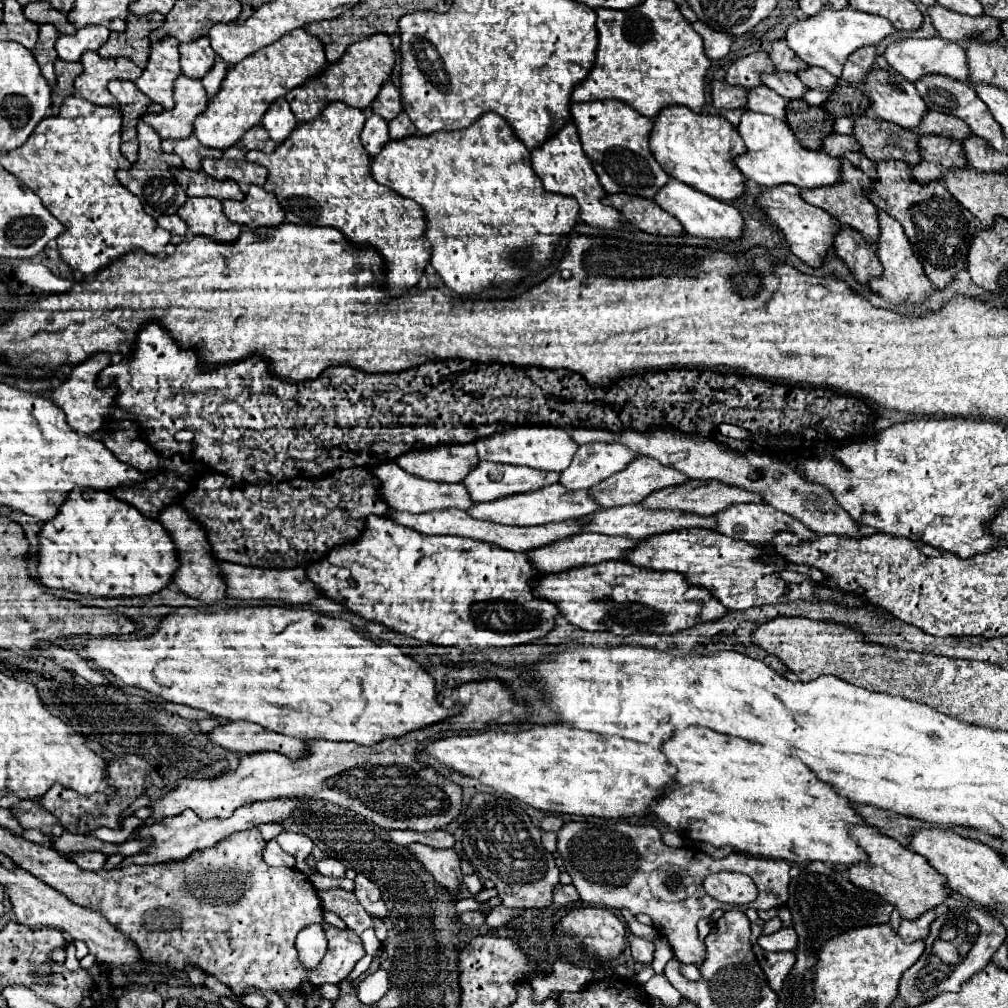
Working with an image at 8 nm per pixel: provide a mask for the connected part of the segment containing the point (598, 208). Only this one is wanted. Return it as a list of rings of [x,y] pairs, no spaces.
[[[568,122],[546,144],[532,150],[532,168],[542,178],[542,184],[546,186],[546,190],[550,190],[552,194],[572,196],[572,198],[578,200],[578,204],[580,204],[580,220],[584,224],[594,226],[594,228],[602,228],[602,230],[618,230],[624,224],[622,214],[618,210],[614,210],[612,206],[602,204],[602,198],[606,196],[606,190],[598,182],[598,176],[596,176],[596,172],[592,168],[592,162],[584,154],[580,138],[576,134],[576,126],[572,122]]]

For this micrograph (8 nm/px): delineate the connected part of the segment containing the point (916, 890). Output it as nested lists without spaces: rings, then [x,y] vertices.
[[[854,826],[852,836],[870,856],[870,866],[864,864],[848,868],[848,876],[856,886],[882,896],[886,902],[896,906],[900,916],[906,920],[916,920],[926,910],[944,904],[944,900],[948,898],[946,878],[938,870],[934,870],[924,856],[900,846],[888,836],[882,836],[874,826]]]

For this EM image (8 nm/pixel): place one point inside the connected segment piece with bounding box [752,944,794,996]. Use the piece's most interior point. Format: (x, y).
(776, 965)

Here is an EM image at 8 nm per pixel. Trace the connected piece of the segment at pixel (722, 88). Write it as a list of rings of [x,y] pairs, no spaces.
[[[714,80],[710,86],[712,86],[712,102],[718,110],[746,108],[742,86],[730,86],[728,82],[718,82],[718,80]]]

